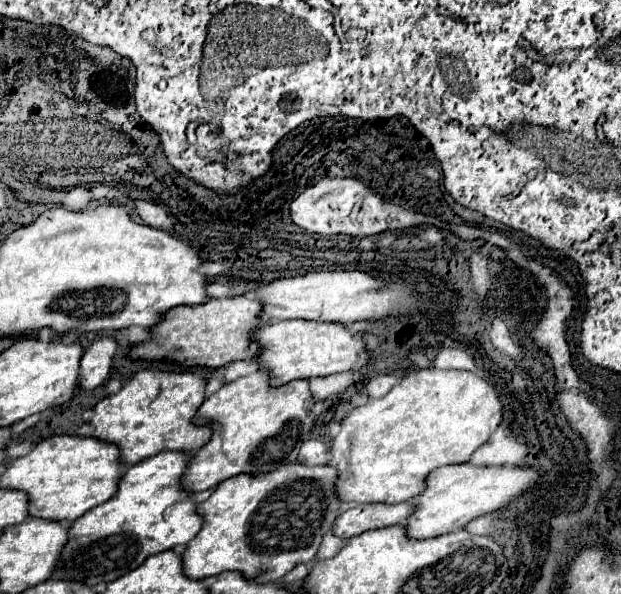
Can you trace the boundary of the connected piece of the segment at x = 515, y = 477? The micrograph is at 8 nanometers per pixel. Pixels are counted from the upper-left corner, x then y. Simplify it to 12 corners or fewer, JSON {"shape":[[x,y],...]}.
{"shape":[[529,467],[431,471],[409,539],[463,529],[539,481]]}

